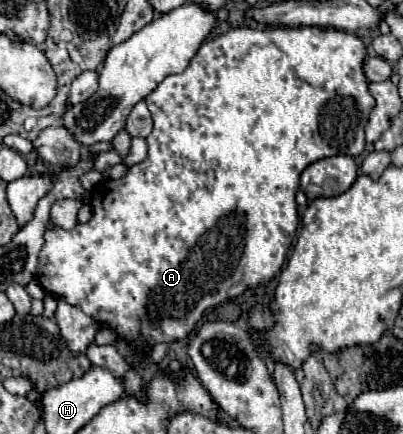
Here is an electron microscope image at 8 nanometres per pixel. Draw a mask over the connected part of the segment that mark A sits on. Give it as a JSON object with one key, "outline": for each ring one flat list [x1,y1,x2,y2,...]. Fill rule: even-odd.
{"outline":[[244,26,232,28,226,34,206,40,184,72,166,76,156,86,156,90,150,92,150,98,146,98,146,104,154,118,154,130,146,138,148,158,140,164,134,164,124,178,104,180,92,190,92,218,88,222,78,224,72,230,46,230,46,242,40,252,36,274,42,288,54,296,64,296,70,304,80,306,88,316,108,324,110,328,116,328,120,336,126,336,126,340,138,340,142,336,152,346,158,342,174,342,186,338,202,318,206,308,220,306,228,298,242,294,246,288,268,282,282,268,296,236,298,210,294,194,300,186,302,170,320,158,336,154,358,156,364,150,364,126,368,122,370,110,374,108,374,98,368,92,368,78,362,70,366,56,366,46,356,34,342,30,324,30,318,26,274,30,254,30]]}

